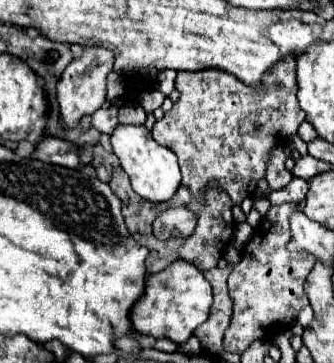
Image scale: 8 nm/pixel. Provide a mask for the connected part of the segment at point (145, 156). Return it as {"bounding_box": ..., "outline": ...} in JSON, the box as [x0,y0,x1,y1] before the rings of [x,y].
{"bounding_box":[110,124,180,202],"outline":[[[118,124],[114,132],[110,134],[110,144],[112,144],[114,154],[120,160],[120,166],[130,176],[130,184],[136,194],[140,194],[142,198],[150,202],[164,202],[172,198],[172,194],[180,186],[180,168],[178,168],[176,156],[164,146],[160,146],[158,142],[154,142],[152,134],[146,130],[144,124],[140,126]]]}

